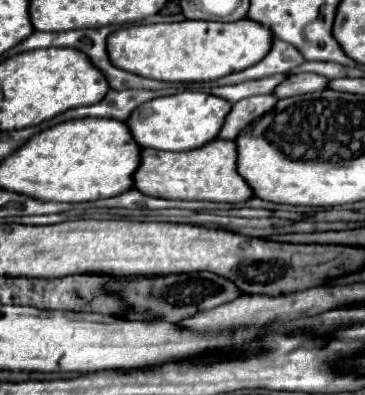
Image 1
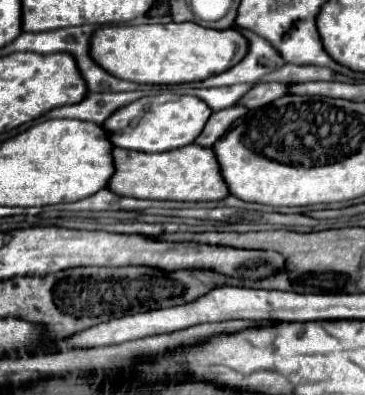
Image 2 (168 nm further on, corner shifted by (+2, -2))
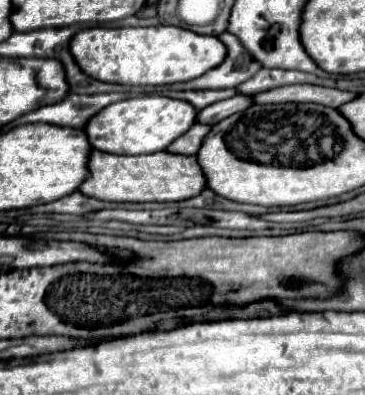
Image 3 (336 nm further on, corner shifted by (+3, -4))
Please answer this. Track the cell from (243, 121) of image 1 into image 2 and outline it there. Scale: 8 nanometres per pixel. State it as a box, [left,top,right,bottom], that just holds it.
[196,105,248,147]

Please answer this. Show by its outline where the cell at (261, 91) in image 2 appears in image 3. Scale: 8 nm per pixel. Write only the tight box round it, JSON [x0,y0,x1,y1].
[199,93,253,125]

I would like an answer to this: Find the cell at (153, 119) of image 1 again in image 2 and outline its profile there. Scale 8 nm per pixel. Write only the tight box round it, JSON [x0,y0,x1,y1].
[102,93,210,153]

